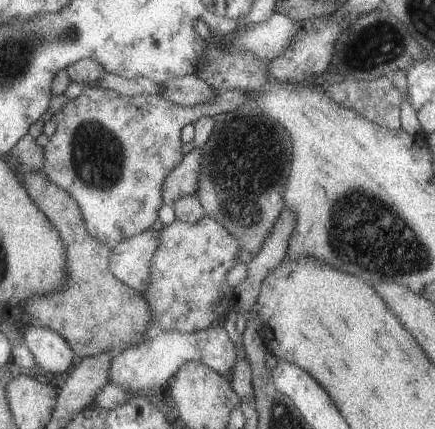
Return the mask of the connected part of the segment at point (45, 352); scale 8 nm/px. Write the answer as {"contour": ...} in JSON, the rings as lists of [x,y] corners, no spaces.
{"contour":[[[26,327],[23,342],[32,352],[36,365],[47,373],[62,373],[72,363],[73,351],[66,340],[47,327]]]}

